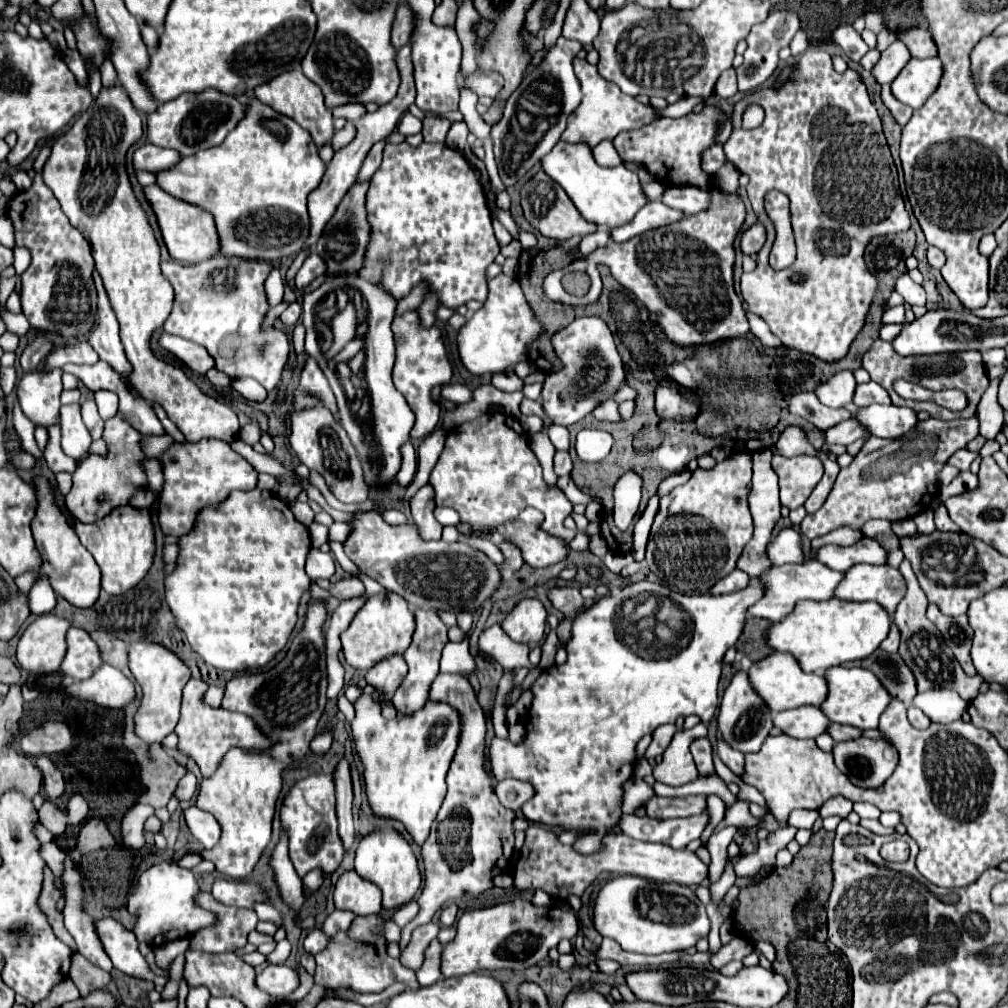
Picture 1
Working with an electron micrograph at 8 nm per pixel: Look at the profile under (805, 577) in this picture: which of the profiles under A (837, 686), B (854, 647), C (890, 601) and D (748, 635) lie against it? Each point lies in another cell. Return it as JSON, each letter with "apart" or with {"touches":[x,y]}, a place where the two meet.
{"A":"apart","B":{"touches":[801,601]},"C":{"touches":[837,584]},"D":{"touches":[760,618]}}

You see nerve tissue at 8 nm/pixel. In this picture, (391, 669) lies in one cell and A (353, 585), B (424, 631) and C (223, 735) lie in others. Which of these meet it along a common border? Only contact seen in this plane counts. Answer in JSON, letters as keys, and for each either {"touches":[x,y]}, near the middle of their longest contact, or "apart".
{"A":"apart","B":{"touches":[404,675]},"C":"apart"}

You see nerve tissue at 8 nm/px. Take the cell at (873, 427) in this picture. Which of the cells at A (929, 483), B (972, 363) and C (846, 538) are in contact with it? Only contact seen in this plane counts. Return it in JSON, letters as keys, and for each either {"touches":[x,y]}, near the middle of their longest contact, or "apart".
{"A":{"touches":[893,438]},"B":{"touches":[904,406]},"C":"apart"}

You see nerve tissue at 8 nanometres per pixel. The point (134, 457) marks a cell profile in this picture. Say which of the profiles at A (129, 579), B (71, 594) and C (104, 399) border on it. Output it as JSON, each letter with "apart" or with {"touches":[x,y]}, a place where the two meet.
{"A":{"touches":[101,518]},"B":{"touches":[68,513]},"C":{"touches":[111,417]}}

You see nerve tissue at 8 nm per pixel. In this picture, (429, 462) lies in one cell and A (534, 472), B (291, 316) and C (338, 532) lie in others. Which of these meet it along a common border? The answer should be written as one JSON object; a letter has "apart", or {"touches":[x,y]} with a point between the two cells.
{"A":{"touches":[438,457]},"B":"apart","C":"apart"}

